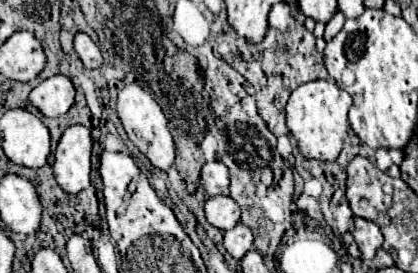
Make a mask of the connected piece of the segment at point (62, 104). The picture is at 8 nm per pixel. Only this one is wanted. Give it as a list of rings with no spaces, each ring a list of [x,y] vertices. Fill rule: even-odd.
[[[51,76],[31,90],[29,100],[43,116],[59,118],[73,106],[75,88],[67,76]]]

